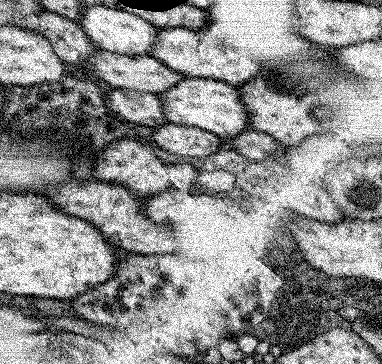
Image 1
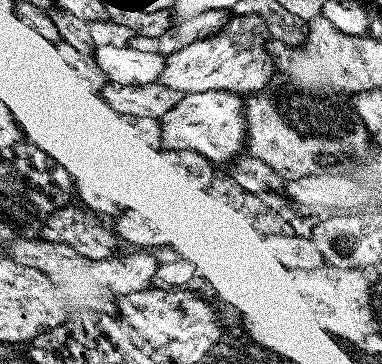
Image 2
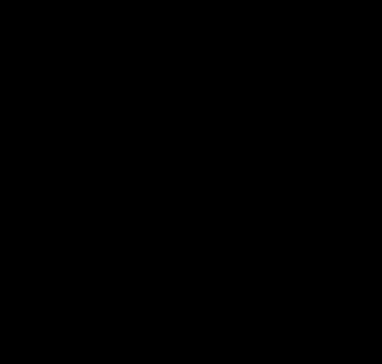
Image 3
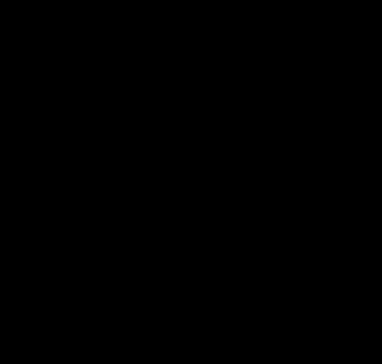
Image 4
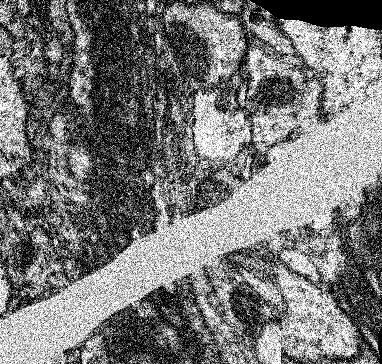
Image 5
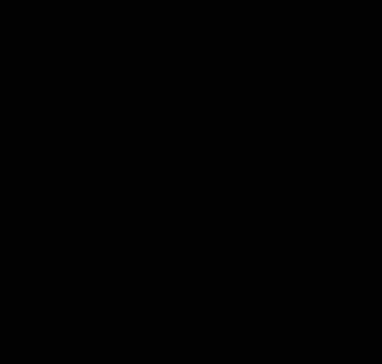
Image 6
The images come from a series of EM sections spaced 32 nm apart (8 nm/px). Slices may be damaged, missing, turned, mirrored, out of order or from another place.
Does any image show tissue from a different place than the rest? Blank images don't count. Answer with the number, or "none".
5

